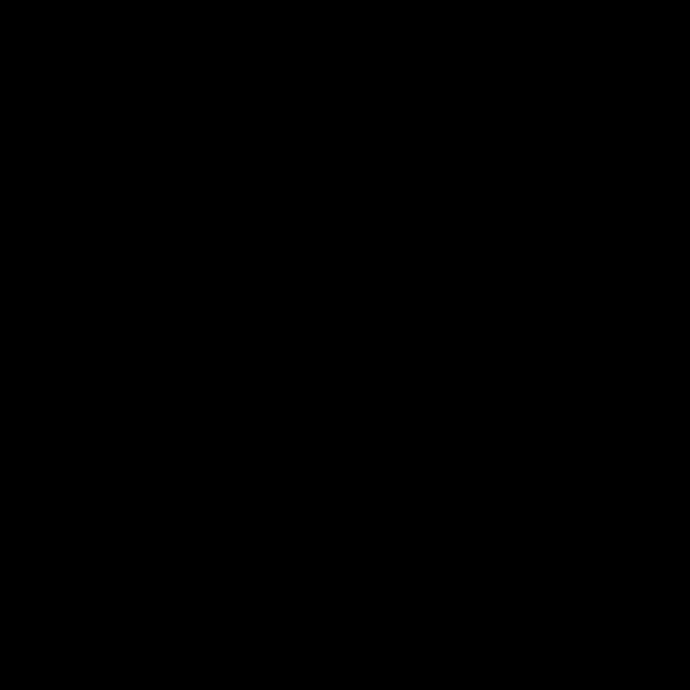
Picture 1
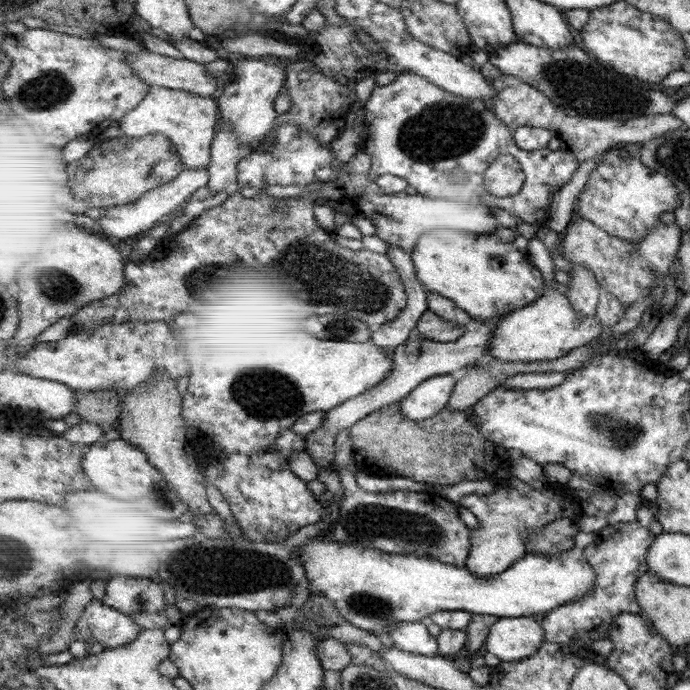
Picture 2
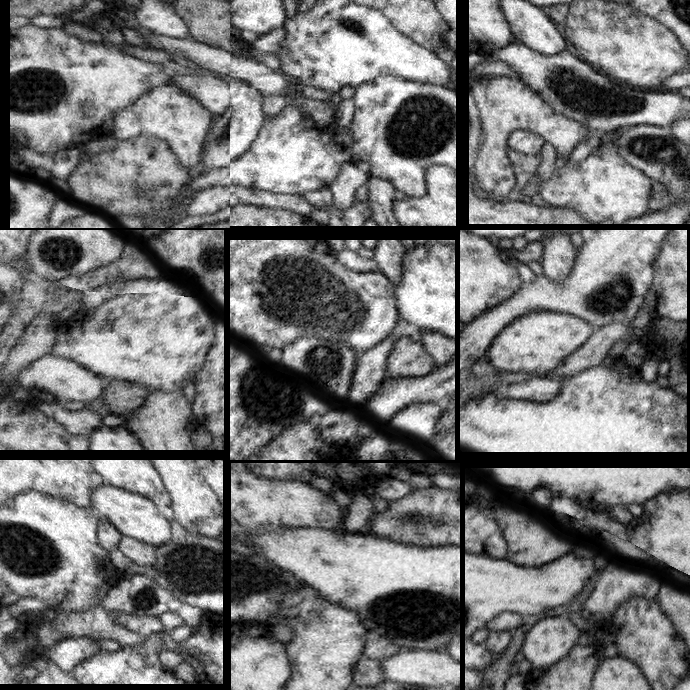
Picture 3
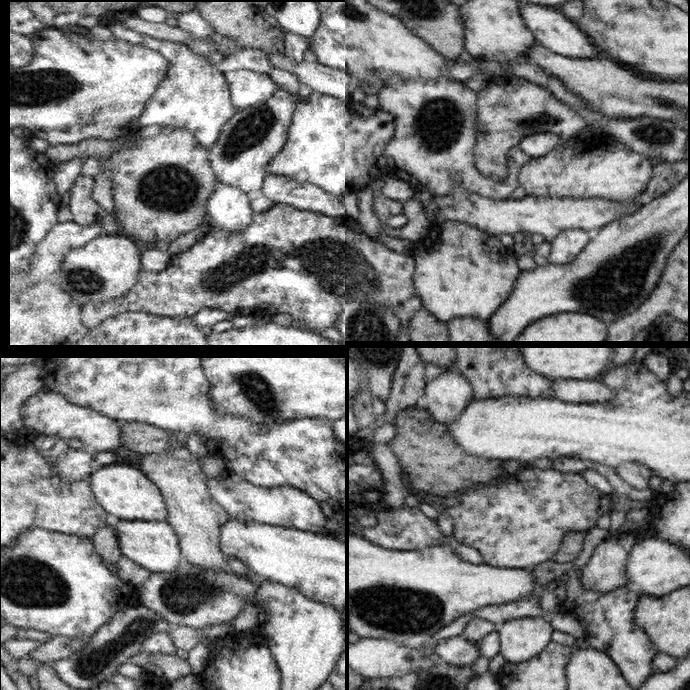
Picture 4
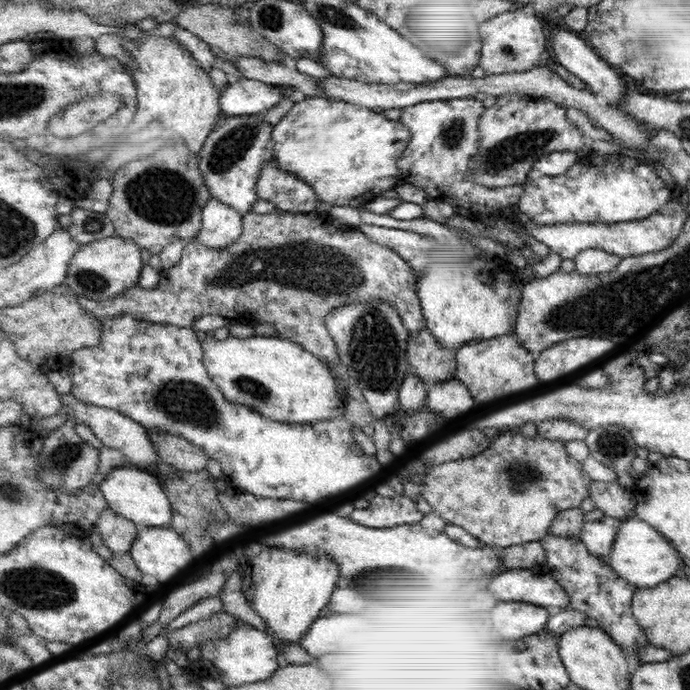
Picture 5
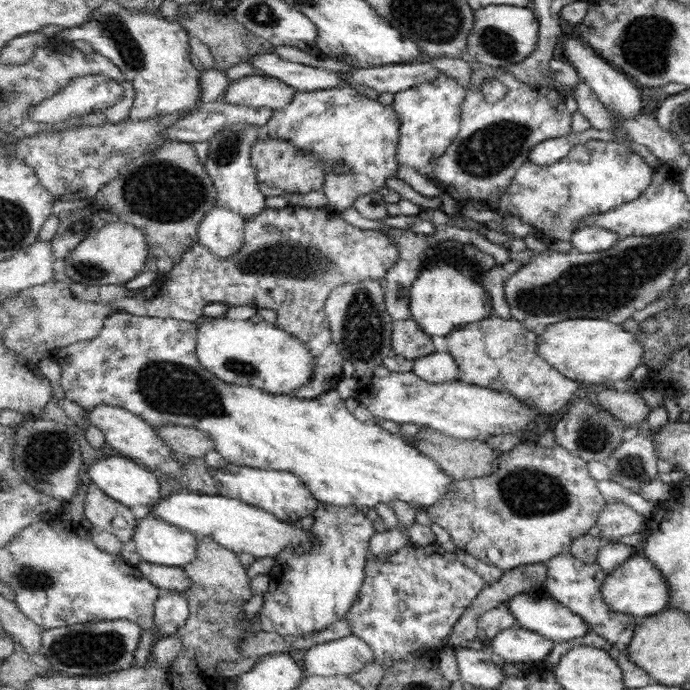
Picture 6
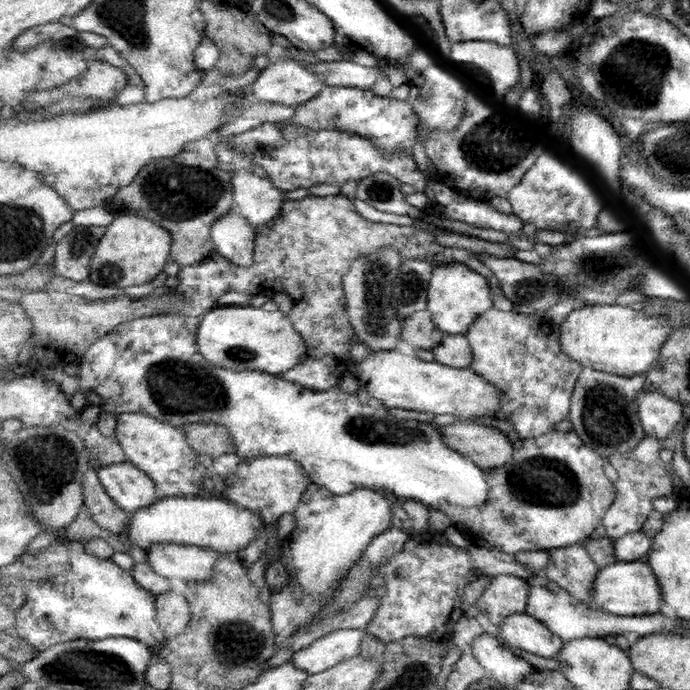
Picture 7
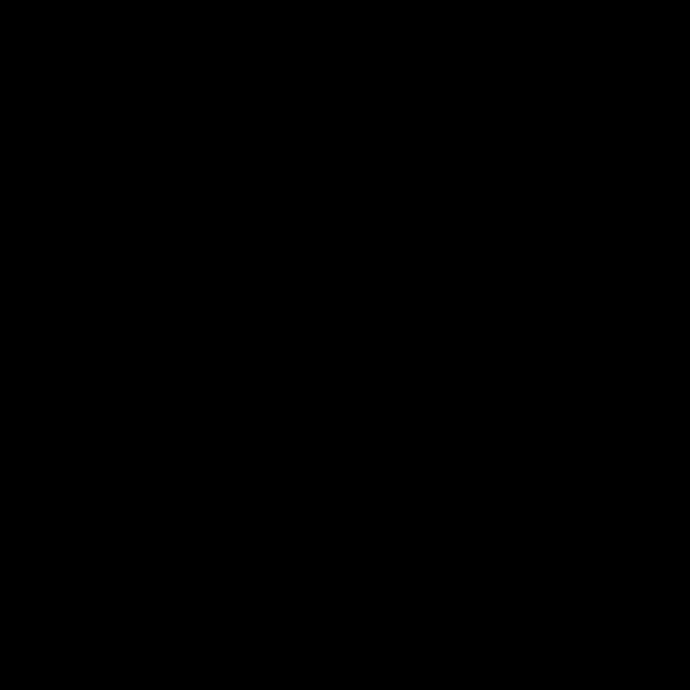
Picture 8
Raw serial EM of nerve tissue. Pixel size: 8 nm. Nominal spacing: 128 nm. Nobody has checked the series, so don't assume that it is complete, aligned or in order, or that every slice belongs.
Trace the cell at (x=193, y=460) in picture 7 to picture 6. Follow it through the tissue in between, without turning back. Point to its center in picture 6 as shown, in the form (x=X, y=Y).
(x=131, y=436)

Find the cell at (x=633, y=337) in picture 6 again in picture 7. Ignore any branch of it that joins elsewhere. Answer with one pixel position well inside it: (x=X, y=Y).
(x=613, y=339)

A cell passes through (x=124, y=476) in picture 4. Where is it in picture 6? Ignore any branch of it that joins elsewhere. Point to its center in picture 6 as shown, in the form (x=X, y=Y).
(x=132, y=484)

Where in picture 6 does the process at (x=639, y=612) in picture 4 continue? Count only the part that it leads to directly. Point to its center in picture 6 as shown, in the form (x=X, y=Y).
(x=673, y=648)

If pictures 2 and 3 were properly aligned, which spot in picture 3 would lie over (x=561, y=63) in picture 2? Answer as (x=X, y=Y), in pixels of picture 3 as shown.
(x=545, y=61)

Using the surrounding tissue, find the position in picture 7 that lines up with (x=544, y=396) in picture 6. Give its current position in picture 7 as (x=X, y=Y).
(x=553, y=386)

